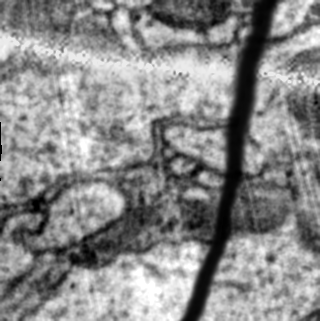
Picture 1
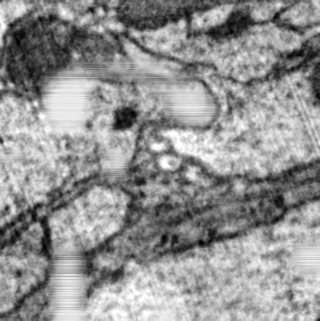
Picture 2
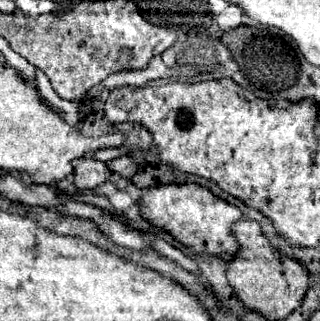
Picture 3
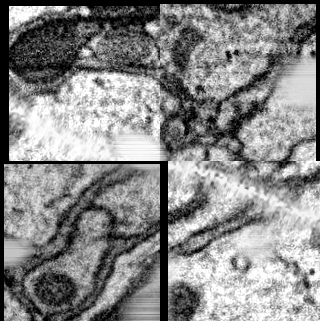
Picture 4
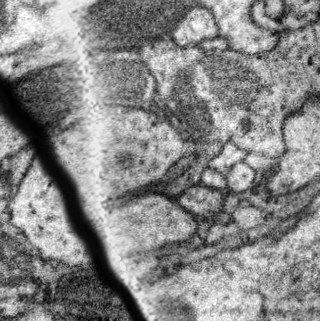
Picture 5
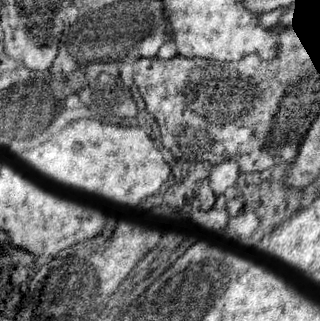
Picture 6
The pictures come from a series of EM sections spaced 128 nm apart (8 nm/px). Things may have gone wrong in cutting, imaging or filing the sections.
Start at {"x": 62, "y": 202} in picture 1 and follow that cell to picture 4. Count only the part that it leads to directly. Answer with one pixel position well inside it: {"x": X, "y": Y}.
{"x": 137, "y": 203}

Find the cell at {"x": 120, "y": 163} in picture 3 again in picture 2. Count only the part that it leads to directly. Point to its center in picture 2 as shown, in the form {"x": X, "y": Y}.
{"x": 167, "y": 162}

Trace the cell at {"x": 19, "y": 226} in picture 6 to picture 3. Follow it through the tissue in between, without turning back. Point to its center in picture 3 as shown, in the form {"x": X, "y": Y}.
{"x": 263, "y": 152}

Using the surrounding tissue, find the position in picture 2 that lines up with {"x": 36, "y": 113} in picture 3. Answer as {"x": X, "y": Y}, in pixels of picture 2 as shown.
{"x": 275, "y": 119}

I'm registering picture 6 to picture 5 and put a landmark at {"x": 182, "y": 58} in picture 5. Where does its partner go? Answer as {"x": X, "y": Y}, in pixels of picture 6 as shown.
{"x": 158, "y": 61}

